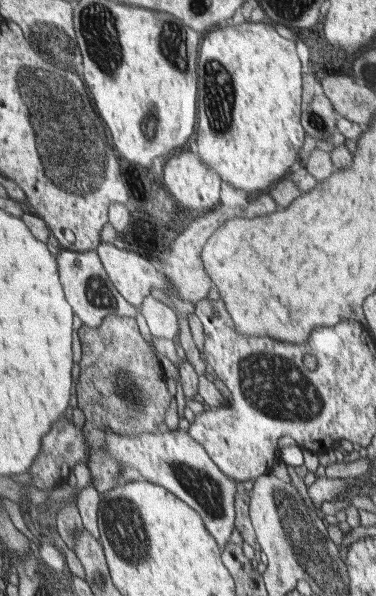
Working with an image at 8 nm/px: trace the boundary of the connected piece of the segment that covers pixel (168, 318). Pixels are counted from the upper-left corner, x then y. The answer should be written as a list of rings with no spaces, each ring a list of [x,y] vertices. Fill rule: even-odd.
[[[151,296],[142,303],[139,311],[145,317],[150,332],[155,337],[172,340],[178,336],[180,331],[178,317],[165,303]]]

